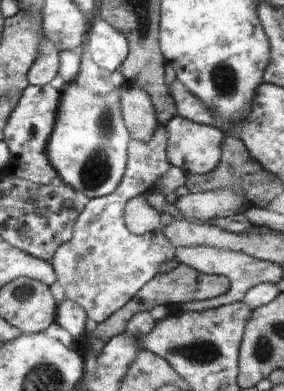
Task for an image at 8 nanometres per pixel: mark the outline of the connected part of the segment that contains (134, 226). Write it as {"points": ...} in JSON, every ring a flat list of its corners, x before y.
{"points":[[143,195,127,202,123,213,125,226,135,235,153,233,161,228,160,213,145,202]]}

